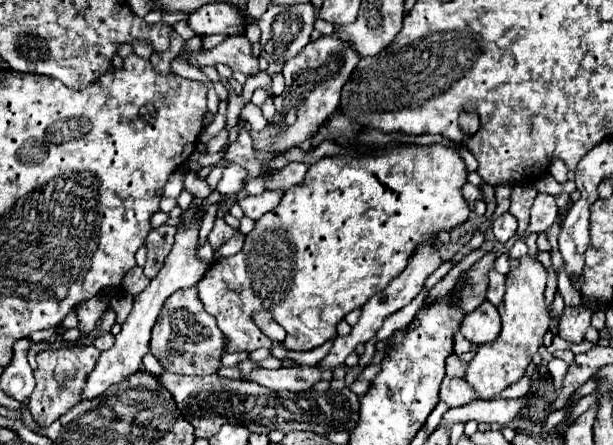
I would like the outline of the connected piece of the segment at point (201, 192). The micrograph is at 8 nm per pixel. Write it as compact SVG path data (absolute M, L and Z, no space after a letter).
M188 170L186 176L184 176L184 186L188 192L192 192L192 196L196 198L198 202L198 212L200 212L200 202L210 194L210 186L206 184L206 180L198 178L198 172L194 170Z

